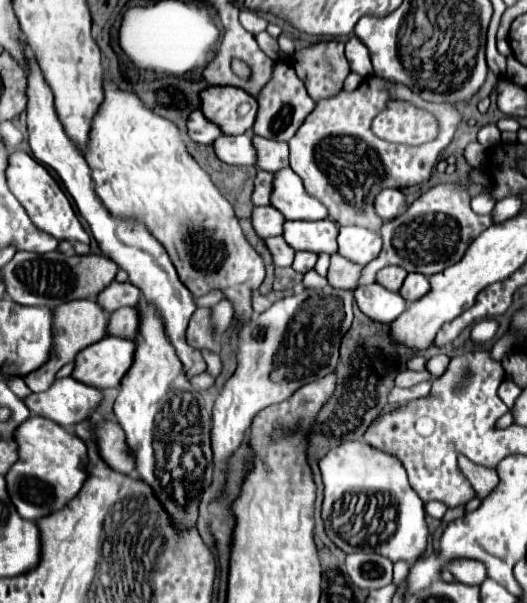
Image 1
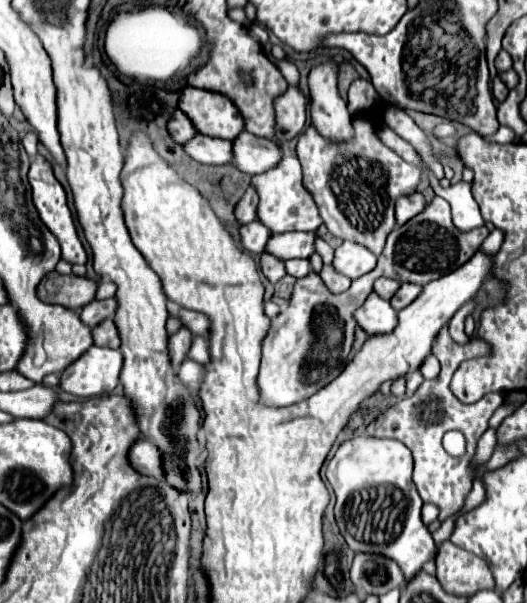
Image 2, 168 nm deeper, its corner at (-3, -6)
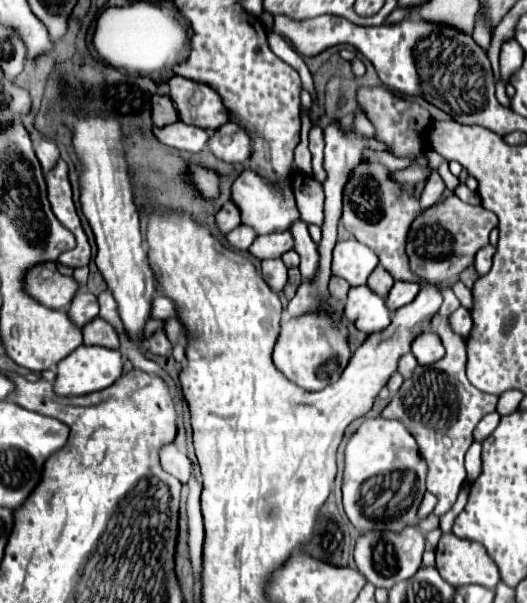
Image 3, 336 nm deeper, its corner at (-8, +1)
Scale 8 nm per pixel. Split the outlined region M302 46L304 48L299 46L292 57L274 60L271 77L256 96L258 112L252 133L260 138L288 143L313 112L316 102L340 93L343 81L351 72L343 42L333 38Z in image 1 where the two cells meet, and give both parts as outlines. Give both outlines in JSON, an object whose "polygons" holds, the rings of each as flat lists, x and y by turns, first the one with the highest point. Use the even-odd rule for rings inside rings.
{"polygons":[[[336,41,317,42,299,46,290,57,297,77,304,82,314,102,337,95,343,81,351,72,346,58,346,44]],[[287,56,274,60,272,74,257,96,258,112,252,133,268,140,288,143,301,128,307,115,313,112,316,102,307,93,304,82,297,77,292,62]]]}

